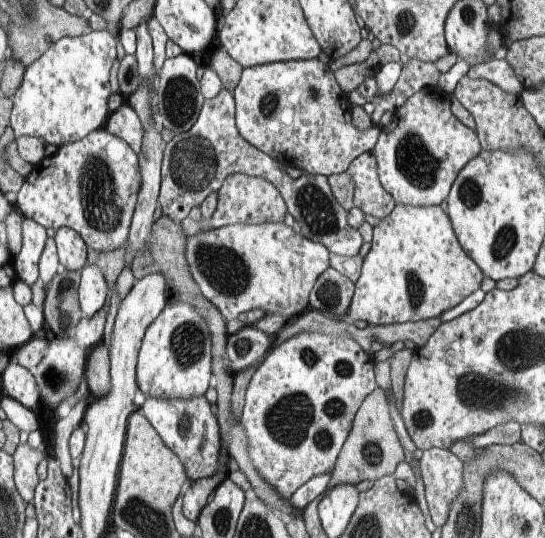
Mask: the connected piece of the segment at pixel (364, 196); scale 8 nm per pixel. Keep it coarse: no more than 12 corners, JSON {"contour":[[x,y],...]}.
{"contour":[[361,154],[346,171],[353,206],[381,219],[394,197],[380,184],[377,158]]}

